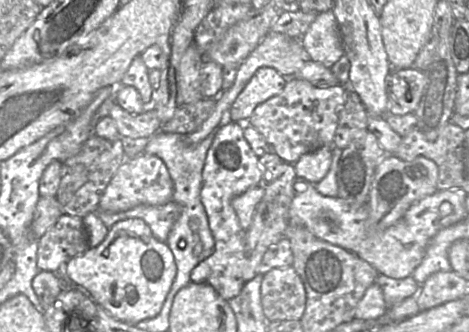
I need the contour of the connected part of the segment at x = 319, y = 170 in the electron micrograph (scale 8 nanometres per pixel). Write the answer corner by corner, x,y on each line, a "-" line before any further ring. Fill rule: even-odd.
324,146
315,151
302,155
293,164
297,178
315,185
322,180
329,171
332,160
331,146

